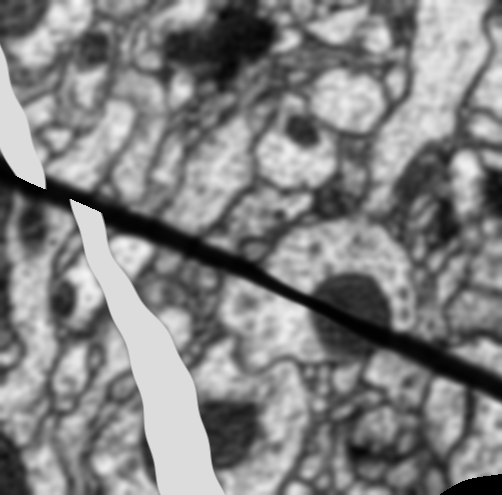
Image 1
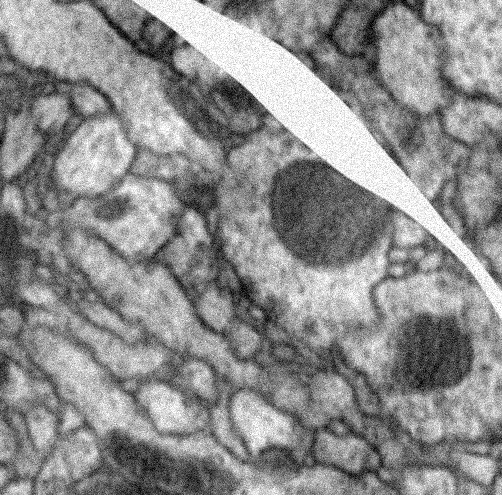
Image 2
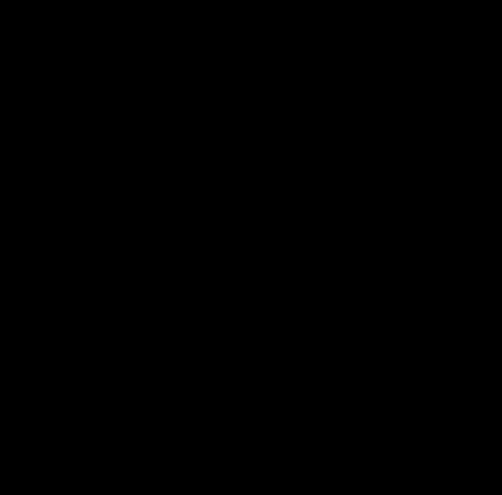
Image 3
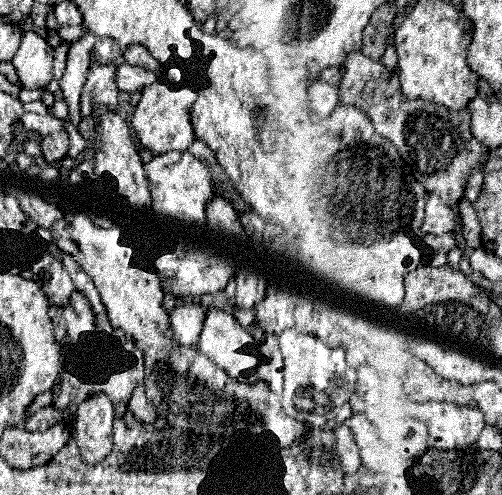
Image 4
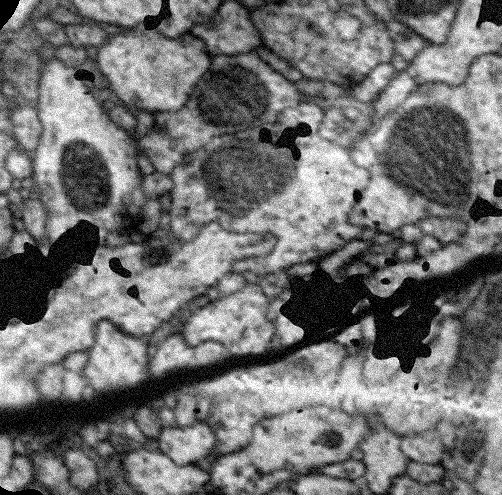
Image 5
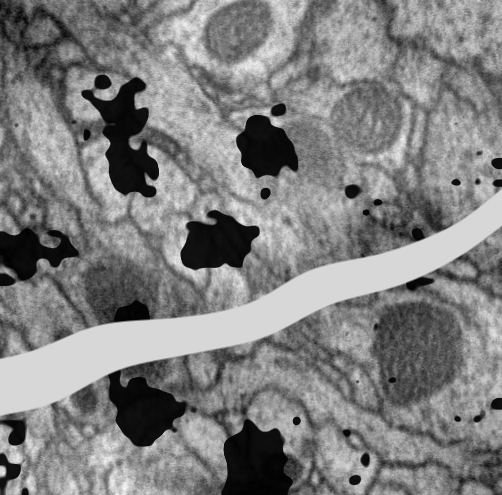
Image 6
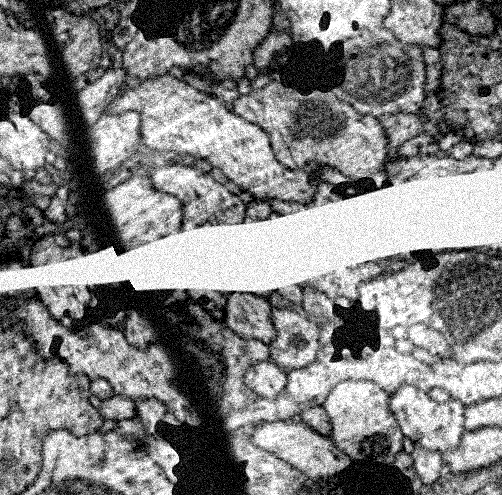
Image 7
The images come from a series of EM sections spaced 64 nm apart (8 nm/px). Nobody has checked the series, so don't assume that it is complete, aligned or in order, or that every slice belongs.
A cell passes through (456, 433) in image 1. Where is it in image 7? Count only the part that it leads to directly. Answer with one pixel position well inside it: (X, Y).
(415, 19)

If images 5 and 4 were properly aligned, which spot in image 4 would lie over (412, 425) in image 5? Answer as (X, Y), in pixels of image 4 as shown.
(159, 389)

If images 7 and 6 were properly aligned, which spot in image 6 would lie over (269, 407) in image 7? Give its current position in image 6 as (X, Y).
(201, 397)

